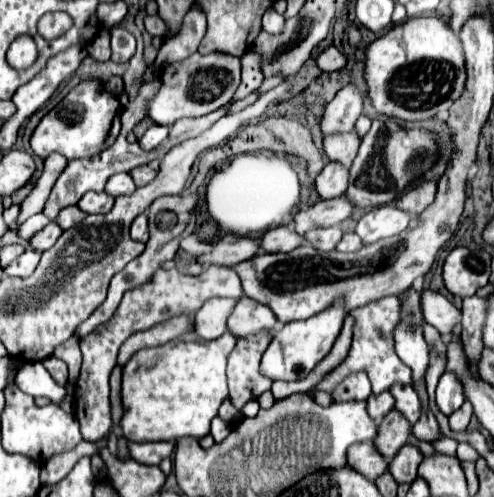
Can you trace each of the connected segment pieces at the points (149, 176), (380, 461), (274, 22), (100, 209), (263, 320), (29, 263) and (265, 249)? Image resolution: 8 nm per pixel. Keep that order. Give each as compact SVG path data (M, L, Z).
M154 159L154 161L150 161L148 165L142 165L142 167L132 169L132 171L130 171L130 175L132 175L132 179L134 179L136 187L148 185L148 183L150 183L150 181L156 177L158 167L160 167L160 161L158 161L158 159Z
M364 441L364 443L356 443L352 445L352 449L348 449L346 453L348 457L348 467L358 471L360 475L364 475L366 479L374 481L376 477L380 477L382 473L386 473L388 469L388 459L382 457L372 441Z
M272 7L264 13L264 19L262 19L262 27L264 27L264 31L268 31L268 33L272 33L272 35L280 35L282 31L284 31L284 17L282 15L278 15Z
M86 193L80 201L78 207L84 213L108 213L114 205L114 197L108 197L108 193Z
M250 297L238 299L232 315L228 317L228 329L236 337L246 337L246 335L268 331L274 327L276 327L274 313L266 305L254 301Z
M26 249L26 253L22 253L16 261L12 261L8 267L4 267L4 273L12 275L12 277L28 277L36 269L38 261L40 261L40 251Z
M276 227L266 231L260 237L260 251L262 253L280 253L280 251L292 251L304 243L304 237L290 231L290 227Z

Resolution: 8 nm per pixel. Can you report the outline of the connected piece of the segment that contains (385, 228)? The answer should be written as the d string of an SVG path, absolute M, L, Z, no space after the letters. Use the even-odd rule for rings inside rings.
M382 205L372 211L368 211L356 225L356 233L364 241L364 245L370 245L374 241L392 237L396 233L402 233L410 223L410 213L404 209L398 209L394 205Z

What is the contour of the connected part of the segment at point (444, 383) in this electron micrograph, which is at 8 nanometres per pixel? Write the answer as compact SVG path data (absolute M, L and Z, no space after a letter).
M444 373L436 387L436 405L438 405L440 413L450 415L456 409L460 409L462 403L464 403L464 395L462 395L460 381L456 381L456 377L452 377L452 373Z

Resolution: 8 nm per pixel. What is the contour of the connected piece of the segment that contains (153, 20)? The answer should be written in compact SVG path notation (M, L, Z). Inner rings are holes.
M146 15L144 17L144 27L150 35L160 35L160 37L166 37L166 25L164 21L158 17L158 15Z

